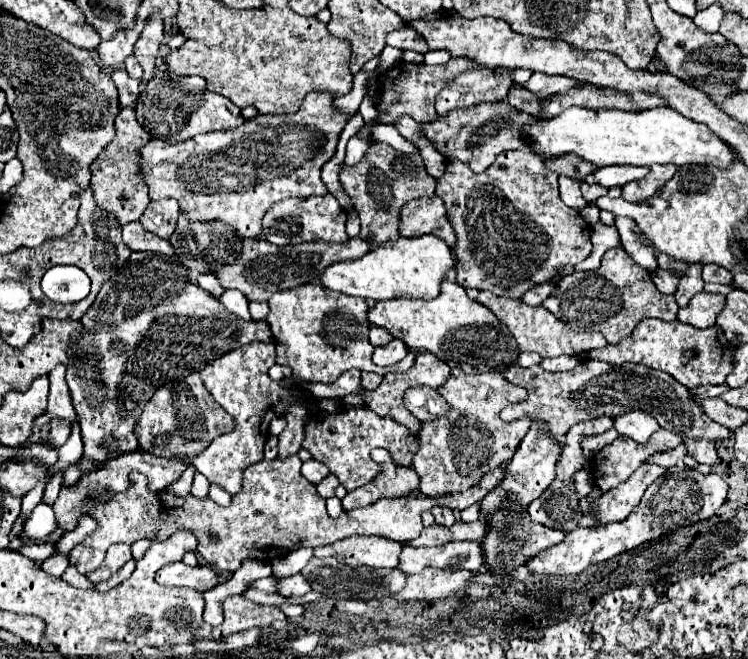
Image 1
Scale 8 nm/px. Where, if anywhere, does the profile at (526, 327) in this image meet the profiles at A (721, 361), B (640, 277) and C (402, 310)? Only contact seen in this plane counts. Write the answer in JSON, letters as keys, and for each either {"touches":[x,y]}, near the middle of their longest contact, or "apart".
{"A":{"touches":[595,348]},"B":{"touches":[572,327]},"C":{"touches":[507,329]}}

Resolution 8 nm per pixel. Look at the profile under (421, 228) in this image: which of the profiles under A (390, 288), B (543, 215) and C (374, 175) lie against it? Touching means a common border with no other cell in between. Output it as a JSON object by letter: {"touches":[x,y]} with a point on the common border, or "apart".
{"A":{"touches":[427,234]},"B":{"touches":[447,218]},"C":{"touches":[404,204]}}

